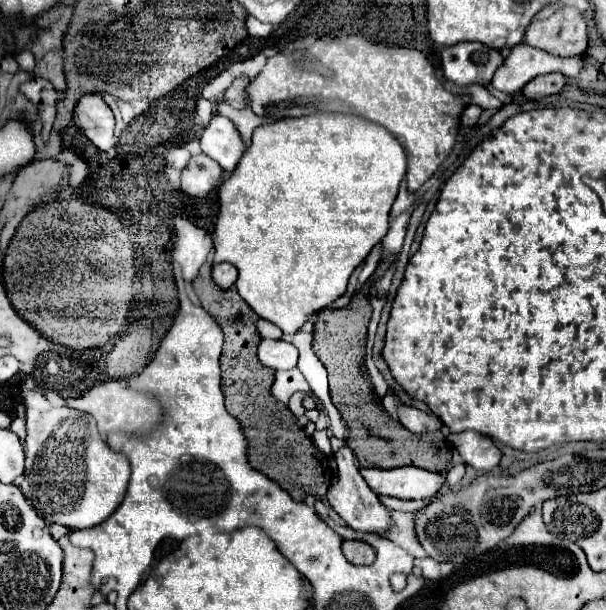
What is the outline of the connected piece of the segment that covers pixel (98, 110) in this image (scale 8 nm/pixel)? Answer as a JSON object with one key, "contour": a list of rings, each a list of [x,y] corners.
{"contour":[[[87,93],[77,101],[73,109],[73,121],[101,151],[115,147],[115,119],[109,105],[99,93]]]}

